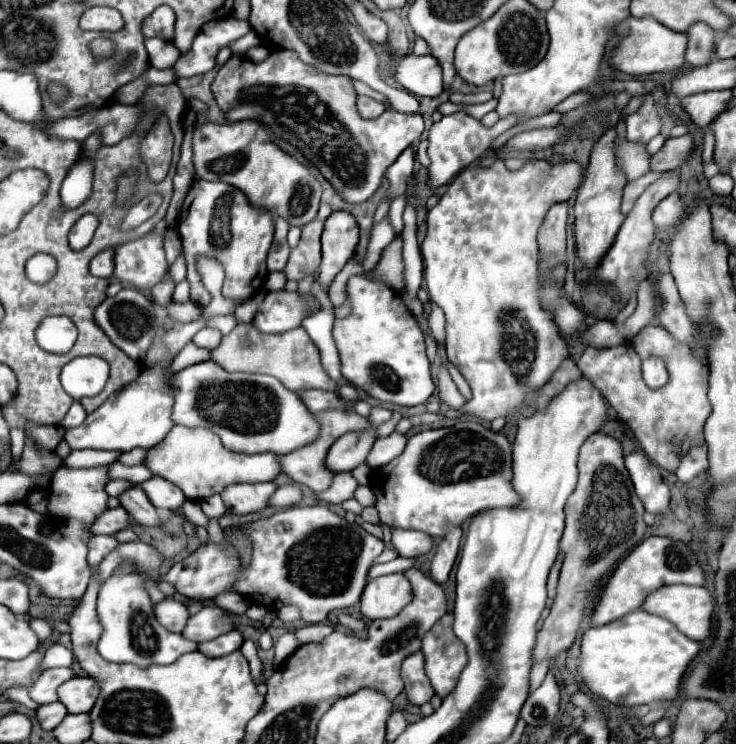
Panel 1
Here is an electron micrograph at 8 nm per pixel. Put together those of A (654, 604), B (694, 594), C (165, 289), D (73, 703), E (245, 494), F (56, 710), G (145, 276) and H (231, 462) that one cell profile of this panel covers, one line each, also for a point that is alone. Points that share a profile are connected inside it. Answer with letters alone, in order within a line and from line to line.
A B
C
D
E
F
G
H

